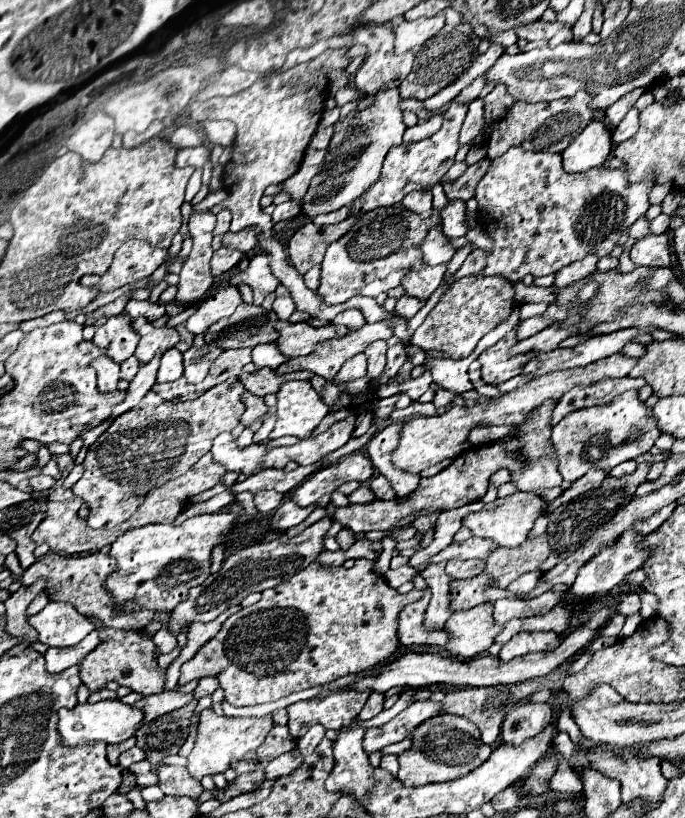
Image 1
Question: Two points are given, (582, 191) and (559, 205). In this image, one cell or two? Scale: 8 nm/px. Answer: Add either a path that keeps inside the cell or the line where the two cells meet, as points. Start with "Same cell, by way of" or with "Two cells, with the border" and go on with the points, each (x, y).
Same cell, by way of (567, 190)

